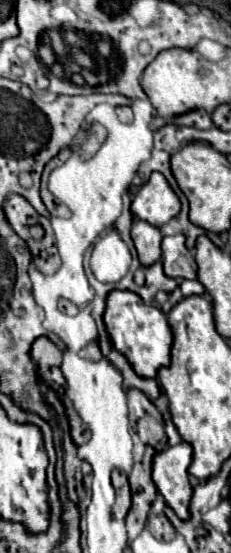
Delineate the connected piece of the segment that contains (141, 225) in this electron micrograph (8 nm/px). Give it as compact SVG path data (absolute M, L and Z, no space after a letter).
M134 220L132 240L134 240L134 246L136 246L136 252L138 252L142 266L152 266L152 262L160 260L162 232L156 226L152 226L144 220Z

